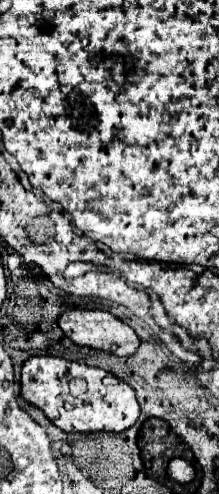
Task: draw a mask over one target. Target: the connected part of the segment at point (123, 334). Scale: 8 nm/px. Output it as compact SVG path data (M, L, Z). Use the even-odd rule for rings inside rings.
M70 310L58 318L60 330L78 346L132 356L140 340L122 320L104 310Z

